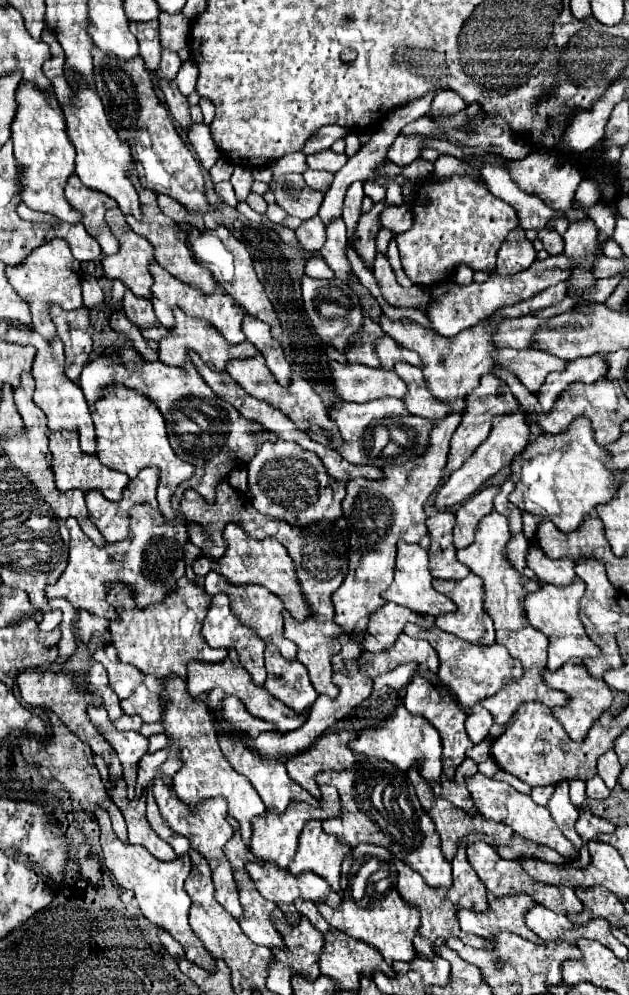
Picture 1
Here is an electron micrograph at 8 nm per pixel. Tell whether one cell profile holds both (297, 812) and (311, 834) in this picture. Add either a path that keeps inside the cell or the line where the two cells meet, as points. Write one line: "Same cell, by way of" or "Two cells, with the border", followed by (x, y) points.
Two cells, with the border (288, 870), (291, 862), (294, 860), (295, 852), (298, 850), (302, 829), (310, 821), (320, 820), (322, 822)

